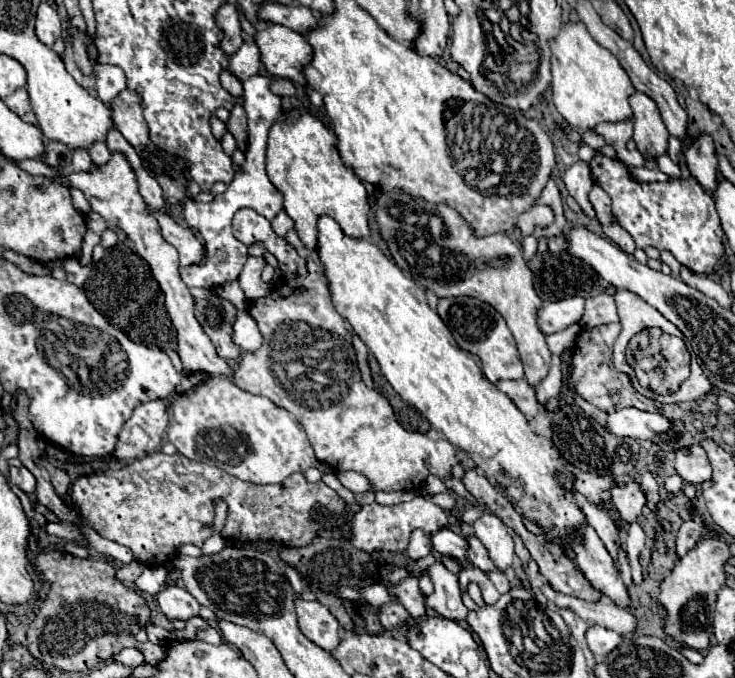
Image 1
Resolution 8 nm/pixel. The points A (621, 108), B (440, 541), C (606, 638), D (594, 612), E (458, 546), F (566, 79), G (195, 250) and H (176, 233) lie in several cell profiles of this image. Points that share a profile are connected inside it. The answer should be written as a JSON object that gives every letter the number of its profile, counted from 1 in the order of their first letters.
{"A":1,"B":2,"C":3,"D":4,"E":2,"F":1,"G":5,"H":5}

